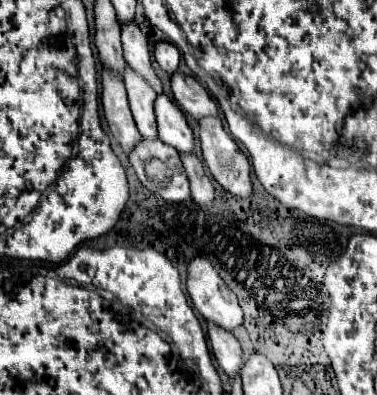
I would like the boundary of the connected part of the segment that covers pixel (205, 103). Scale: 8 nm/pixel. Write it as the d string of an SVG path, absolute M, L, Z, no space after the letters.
M181 73L171 75L171 89L177 107L191 115L195 121L201 121L203 117L217 117L217 103L211 99L211 95L197 83L195 77L187 77Z

